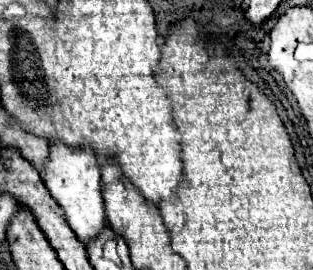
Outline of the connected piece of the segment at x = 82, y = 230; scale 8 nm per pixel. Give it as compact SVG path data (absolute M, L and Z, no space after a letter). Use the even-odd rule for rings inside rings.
M53 142L49 146L49 162L47 162L47 176L43 182L55 202L61 206L67 224L75 232L77 240L89 246L105 226L105 212L103 212L103 196L101 196L101 166L99 160L91 150L73 150L65 144Z

